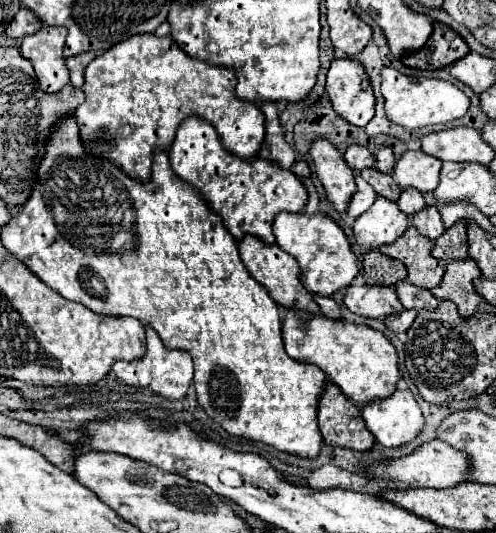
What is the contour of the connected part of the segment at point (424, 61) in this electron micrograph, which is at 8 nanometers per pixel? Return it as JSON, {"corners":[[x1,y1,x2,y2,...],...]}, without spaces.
{"corners":[[435,21,433,35,427,41,427,45,419,49,417,53,403,55,401,63,417,69,441,69,465,57,467,53,469,53,469,45,465,43,465,39,451,27]]}

